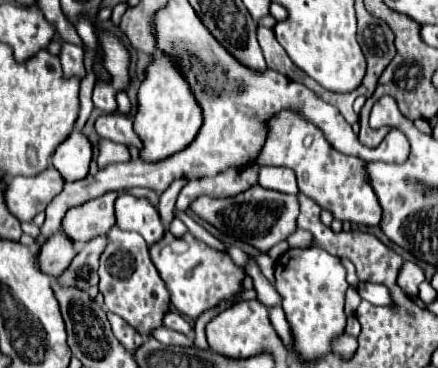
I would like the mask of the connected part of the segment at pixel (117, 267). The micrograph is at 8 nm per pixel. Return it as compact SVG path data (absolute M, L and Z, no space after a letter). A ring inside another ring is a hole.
M117 226L109 230L107 246L99 258L99 278L99 292L105 298L107 310L121 316L143 336L151 336L153 330L163 326L163 316L171 306L169 290L155 270L149 258L149 248L143 238L139 238L139 234L123 232Z

